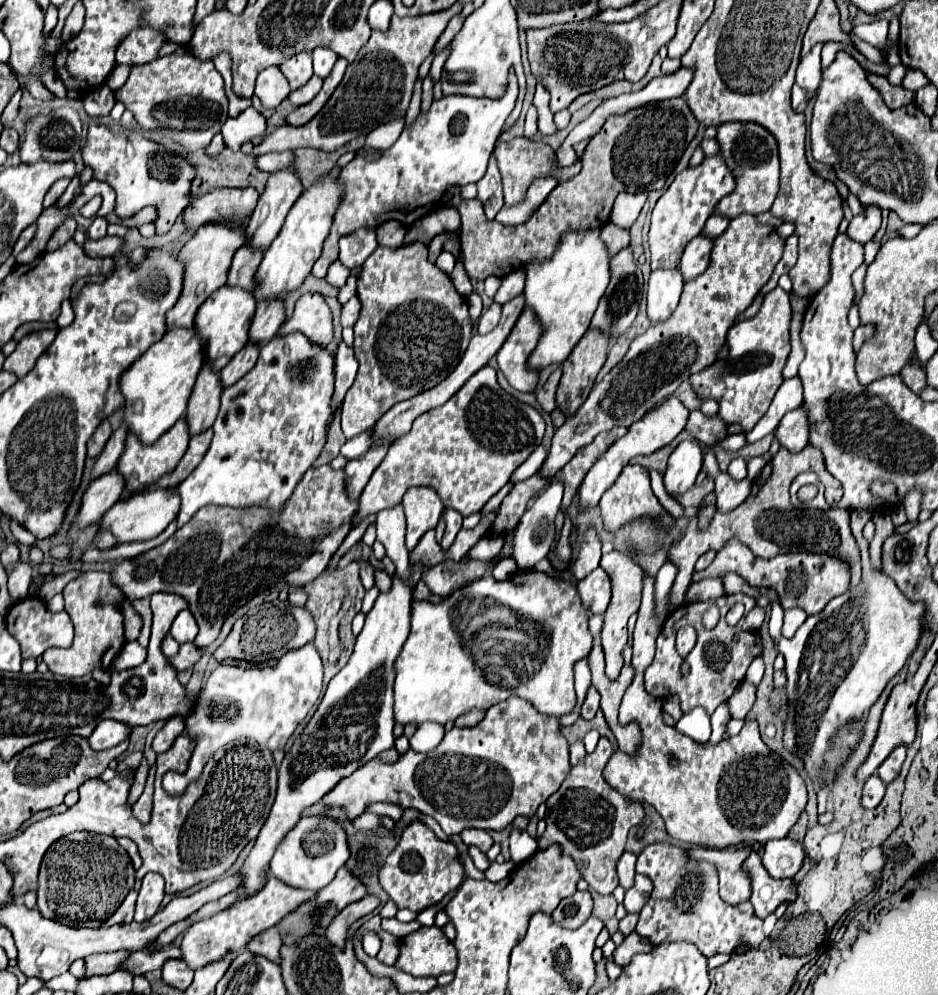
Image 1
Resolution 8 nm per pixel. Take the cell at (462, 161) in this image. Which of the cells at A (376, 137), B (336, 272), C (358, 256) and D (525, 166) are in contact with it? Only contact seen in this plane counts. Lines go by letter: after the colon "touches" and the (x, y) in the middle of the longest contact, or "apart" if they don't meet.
A: touches (395, 141)
B: touches (328, 268)
C: touches (348, 234)
D: touches (493, 148)

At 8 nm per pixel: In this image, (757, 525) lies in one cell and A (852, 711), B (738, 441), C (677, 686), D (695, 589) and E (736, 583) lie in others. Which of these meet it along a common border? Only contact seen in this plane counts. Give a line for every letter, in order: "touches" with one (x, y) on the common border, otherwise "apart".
A: touches (858, 548)
B: apart
C: touches (677, 607)
D: touches (685, 592)
E: apart

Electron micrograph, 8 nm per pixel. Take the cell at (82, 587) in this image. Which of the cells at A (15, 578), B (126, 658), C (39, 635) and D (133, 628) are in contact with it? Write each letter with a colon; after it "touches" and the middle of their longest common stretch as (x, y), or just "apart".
A: apart
B: touches (116, 656)
C: touches (72, 638)
D: touches (123, 619)

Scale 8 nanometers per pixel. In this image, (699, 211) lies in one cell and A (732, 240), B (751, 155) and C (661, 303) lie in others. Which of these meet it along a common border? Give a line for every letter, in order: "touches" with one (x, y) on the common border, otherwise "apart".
A: apart
B: touches (733, 178)
C: touches (665, 267)

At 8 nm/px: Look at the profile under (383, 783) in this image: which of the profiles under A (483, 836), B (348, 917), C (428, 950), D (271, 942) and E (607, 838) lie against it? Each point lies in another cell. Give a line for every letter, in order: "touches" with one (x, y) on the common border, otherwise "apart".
A: touches (474, 828)
B: apart
C: apart
D: apart
E: touches (560, 785)

